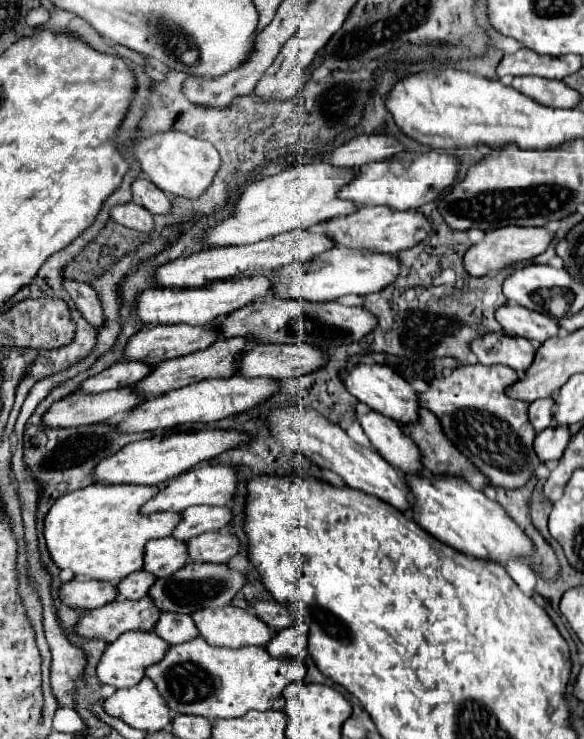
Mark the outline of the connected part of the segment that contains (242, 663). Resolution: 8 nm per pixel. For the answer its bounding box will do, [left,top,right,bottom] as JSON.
[146,636,306,720]

